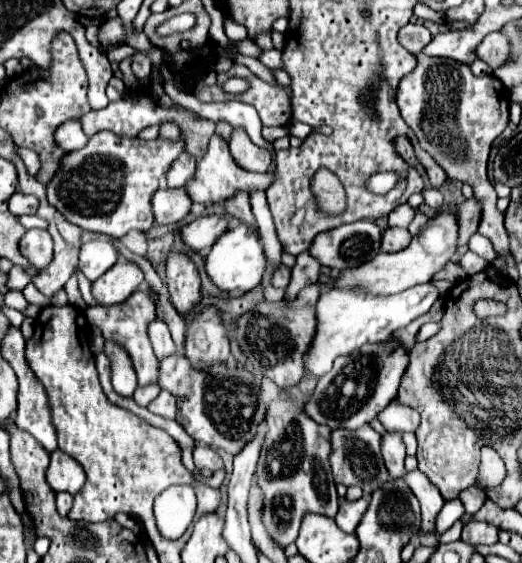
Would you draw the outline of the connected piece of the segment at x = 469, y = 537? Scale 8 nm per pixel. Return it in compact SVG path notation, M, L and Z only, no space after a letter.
M471 519L463 527L463 541L469 545L493 545L497 543L497 533L499 529L487 521L475 521Z

